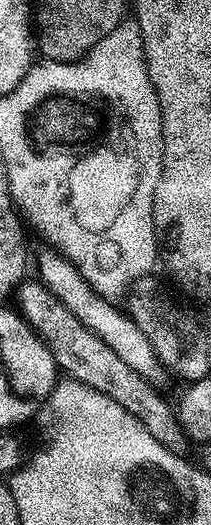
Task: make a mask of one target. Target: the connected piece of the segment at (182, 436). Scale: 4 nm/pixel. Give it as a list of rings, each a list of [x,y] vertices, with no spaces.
[[[41,280],[33,281],[23,281],[17,287],[16,309],[52,352],[59,371],[112,396],[118,404],[128,408],[128,412],[132,412],[132,416],[136,416],[136,420],[140,420],[140,424],[144,424],[144,428],[148,428],[148,432],[152,432],[152,436],[156,436],[156,440],[160,440],[168,452],[189,455],[192,443],[180,424],[175,407],[171,403],[169,406],[148,380],[132,372],[132,368],[128,368],[128,364],[124,364],[124,360],[120,360],[120,356],[116,356],[116,352],[112,352],[112,348],[108,348],[100,336],[80,324],[80,320],[76,320],[76,316],[72,316],[72,312],[60,304],[58,297]]]

